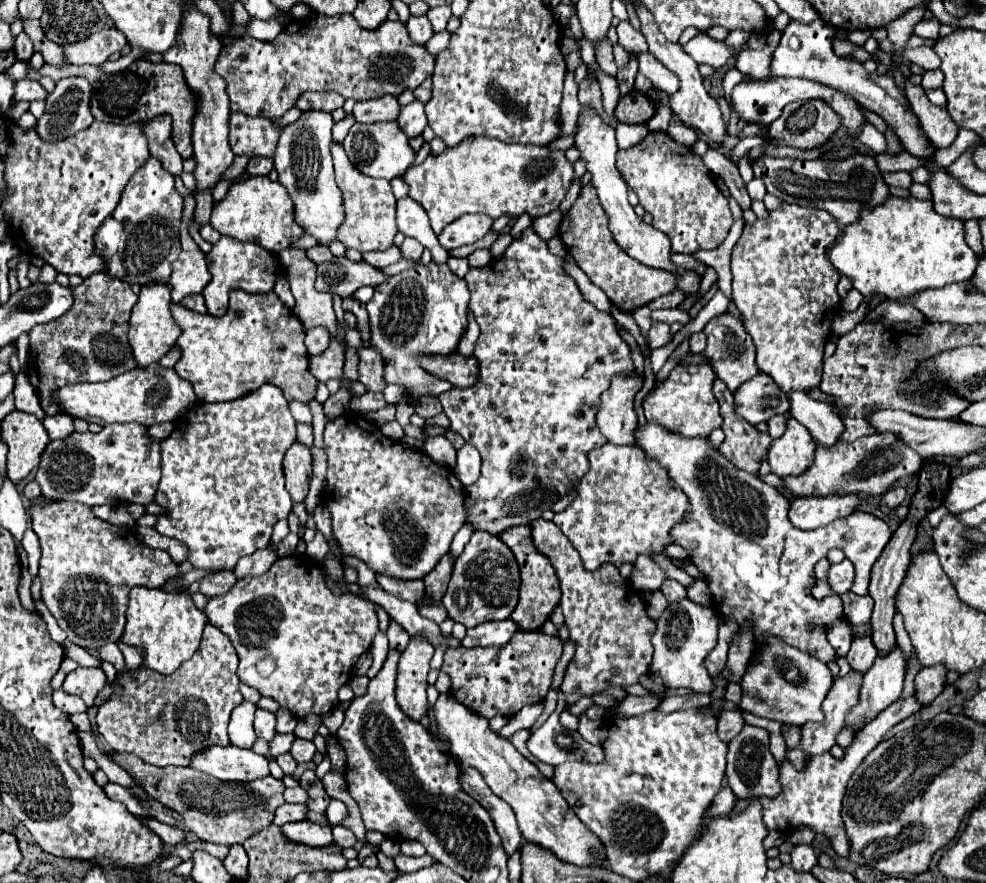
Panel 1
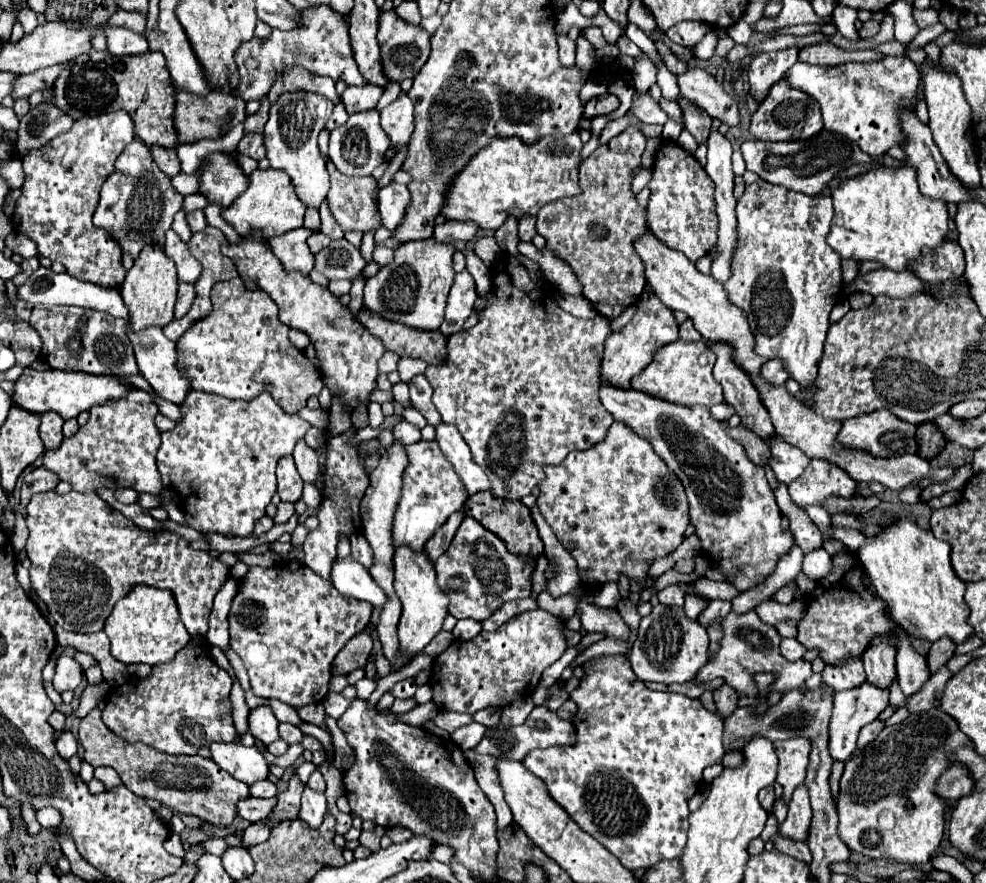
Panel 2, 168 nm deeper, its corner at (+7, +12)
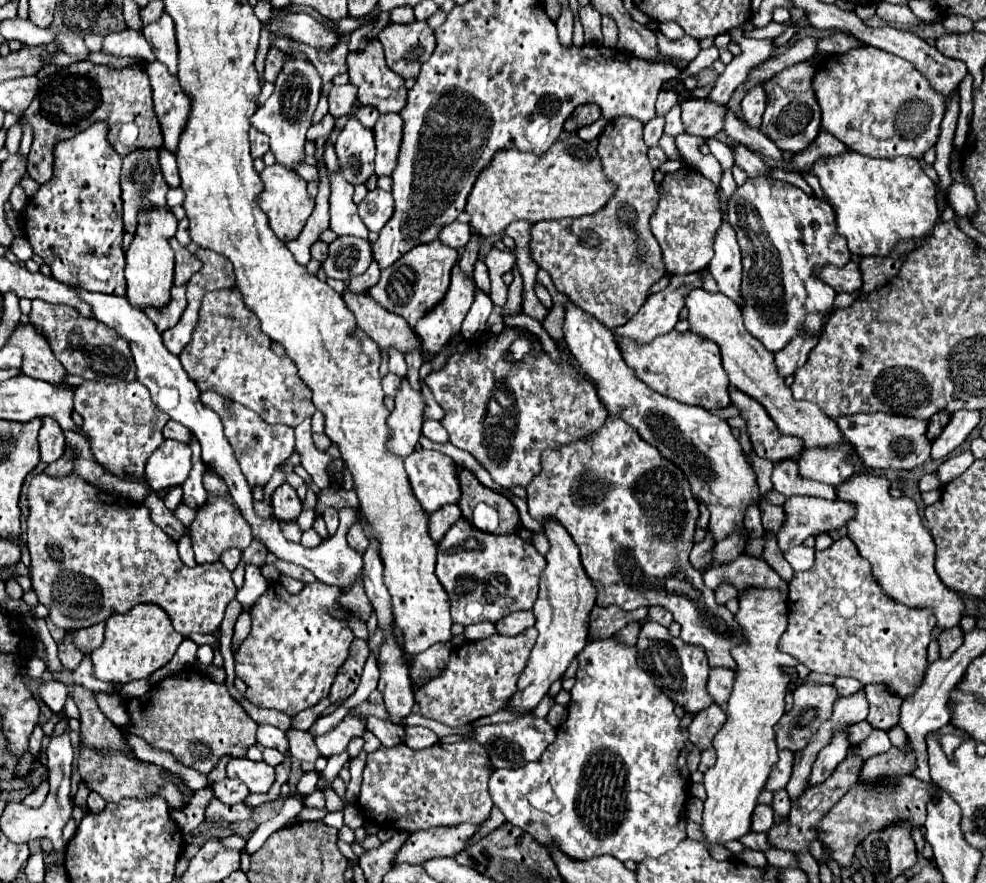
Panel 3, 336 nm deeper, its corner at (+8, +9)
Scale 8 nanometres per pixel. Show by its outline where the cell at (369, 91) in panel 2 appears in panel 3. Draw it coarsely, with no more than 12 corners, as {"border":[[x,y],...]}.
{"border":[[332,86],[328,112],[342,118],[356,100],[356,86]]}

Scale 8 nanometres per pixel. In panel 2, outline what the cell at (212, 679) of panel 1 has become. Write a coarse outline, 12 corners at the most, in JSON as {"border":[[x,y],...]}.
{"border":[[193,635],[107,693],[127,743],[209,757],[235,741],[231,675]]}

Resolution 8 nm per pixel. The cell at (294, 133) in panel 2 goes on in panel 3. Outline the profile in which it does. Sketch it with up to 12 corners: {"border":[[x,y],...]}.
{"border":[[284,52],[274,94],[254,112],[276,162],[304,162],[320,74]]}

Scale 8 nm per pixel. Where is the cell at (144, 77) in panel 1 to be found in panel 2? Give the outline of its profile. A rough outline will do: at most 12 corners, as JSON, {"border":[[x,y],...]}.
{"border":[[157,51],[75,65],[55,81],[73,119],[125,109],[147,145],[179,145]]}

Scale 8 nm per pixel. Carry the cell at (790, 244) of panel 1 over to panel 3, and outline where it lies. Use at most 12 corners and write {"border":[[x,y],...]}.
{"border":[[748,178],[728,198],[744,326],[766,350],[818,334],[850,250],[834,210]]}

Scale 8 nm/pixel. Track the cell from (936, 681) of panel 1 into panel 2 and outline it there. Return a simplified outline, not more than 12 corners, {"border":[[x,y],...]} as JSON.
{"border":[[949,637],[935,641],[927,653],[929,671],[939,671],[953,657]]}

